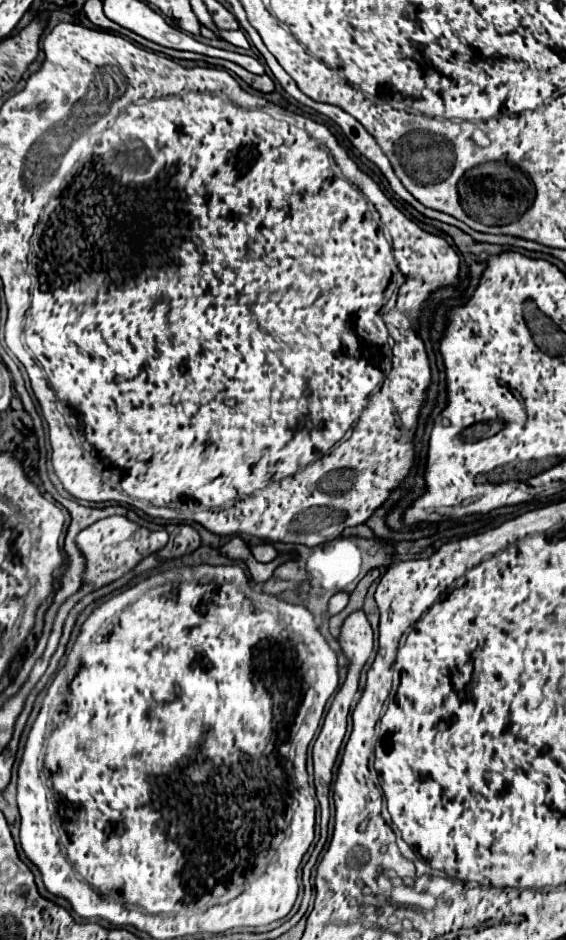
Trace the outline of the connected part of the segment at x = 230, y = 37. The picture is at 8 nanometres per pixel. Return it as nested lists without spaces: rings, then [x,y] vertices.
[[[220,31],[220,37],[226,39],[228,43],[232,43],[232,45],[236,45],[236,47],[242,47],[242,49],[250,47],[244,31]]]

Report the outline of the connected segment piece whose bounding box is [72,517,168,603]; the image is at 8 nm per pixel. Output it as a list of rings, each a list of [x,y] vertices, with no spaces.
[[[106,517],[106,519],[92,523],[90,527],[82,529],[76,537],[76,543],[86,557],[86,571],[84,571],[82,589],[76,595],[72,595],[72,601],[78,603],[84,595],[120,579],[124,573],[132,571],[142,559],[160,551],[166,545],[166,541],[168,541],[166,531],[148,531],[148,529],[128,521],[126,517]]]

